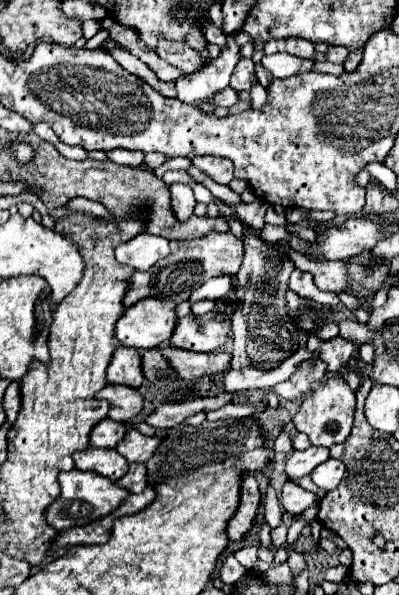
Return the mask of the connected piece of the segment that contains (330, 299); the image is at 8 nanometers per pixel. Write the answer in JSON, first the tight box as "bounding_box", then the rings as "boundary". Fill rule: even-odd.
{"bounding_box":[290,270,338,304],"boundary":[[[294,270],[292,276],[290,276],[290,288],[302,296],[302,298],[308,298],[308,300],[316,300],[320,304],[338,304],[338,298],[332,294],[332,292],[324,292],[320,290],[316,284],[314,284],[314,276],[310,272],[304,272],[304,270]]]}

